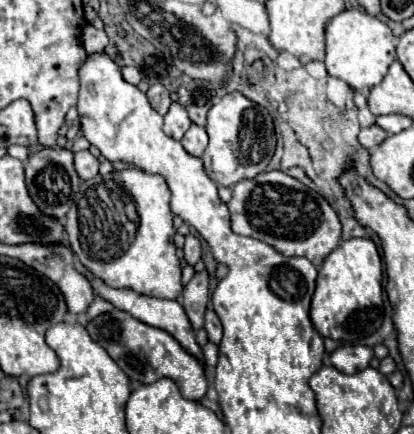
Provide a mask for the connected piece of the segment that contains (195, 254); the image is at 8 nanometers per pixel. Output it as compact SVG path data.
M192 234L186 236L186 244L184 244L184 258L188 264L196 264L200 260L200 254L202 254L202 246L200 246L200 240Z

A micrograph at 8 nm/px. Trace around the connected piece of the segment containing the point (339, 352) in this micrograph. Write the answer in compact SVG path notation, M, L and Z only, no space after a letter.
M340 346L330 354L332 366L338 368L344 374L354 374L358 370L364 370L370 360L372 360L374 352L368 346Z

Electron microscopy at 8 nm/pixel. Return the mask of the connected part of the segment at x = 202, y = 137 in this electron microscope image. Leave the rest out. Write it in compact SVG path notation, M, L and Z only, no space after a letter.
M192 124L188 128L188 132L184 134L184 138L182 138L182 146L186 148L186 152L192 154L192 156L196 156L196 158L202 156L206 144L208 144L208 134L206 134L204 128L200 128L196 124Z

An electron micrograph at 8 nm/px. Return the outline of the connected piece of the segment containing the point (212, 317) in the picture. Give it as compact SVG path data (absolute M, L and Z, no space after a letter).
M214 310L206 312L206 324L204 324L204 328L208 332L208 340L214 342L214 344L220 344L220 340L222 340L222 324L220 324L220 318L216 316Z

